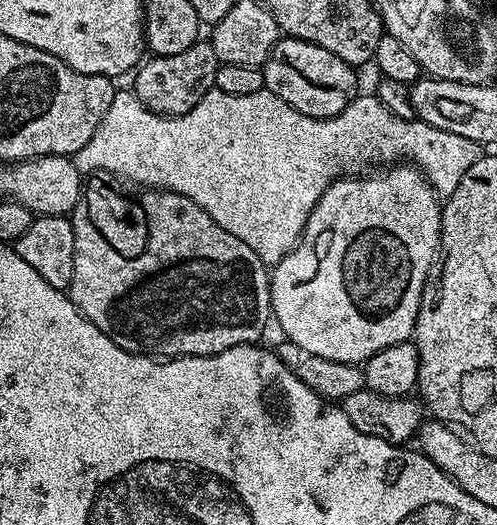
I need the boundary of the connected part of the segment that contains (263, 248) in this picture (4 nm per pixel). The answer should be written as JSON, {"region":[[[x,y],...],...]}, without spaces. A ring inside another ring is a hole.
{"region":[[[119,88],[116,89],[113,96],[113,104],[109,104],[109,112],[105,112],[101,124],[97,124],[97,132],[93,132],[93,137],[90,138],[89,144],[85,144],[85,148],[81,148],[73,155],[73,161],[80,174],[84,176],[94,174],[96,170],[104,170],[110,174],[116,174],[118,178],[139,188],[168,190],[169,192],[177,192],[181,196],[189,196],[189,200],[193,200],[193,204],[197,204],[205,212],[209,212],[209,216],[213,216],[213,220],[217,220],[217,224],[221,224],[221,228],[225,228],[225,232],[233,232],[233,236],[237,236],[237,240],[245,240],[245,244],[249,244],[249,248],[253,248],[253,252],[257,252],[257,256],[263,261],[264,266],[273,268],[297,245],[317,200],[321,200],[325,188],[329,188],[338,178],[352,175],[364,168],[374,167],[376,164],[395,164],[402,160],[404,163],[417,166],[436,192],[450,192],[453,188],[457,188],[457,184],[461,184],[461,176],[465,176],[465,172],[469,172],[469,168],[473,164],[477,164],[480,156],[479,143],[465,140],[465,136],[456,136],[454,132],[441,132],[441,128],[433,128],[433,124],[425,124],[414,117],[399,118],[376,96],[370,96],[370,98],[357,96],[346,108],[337,112],[337,116],[314,118],[297,112],[297,108],[285,104],[285,100],[281,100],[281,96],[269,92],[266,88],[257,92],[249,92],[249,96],[229,96],[229,92],[213,89],[205,92],[205,96],[201,96],[199,103],[189,112],[170,118],[164,114],[154,114],[149,108],[145,108],[145,104],[141,104],[141,100],[137,100],[137,96],[130,89]]]}

